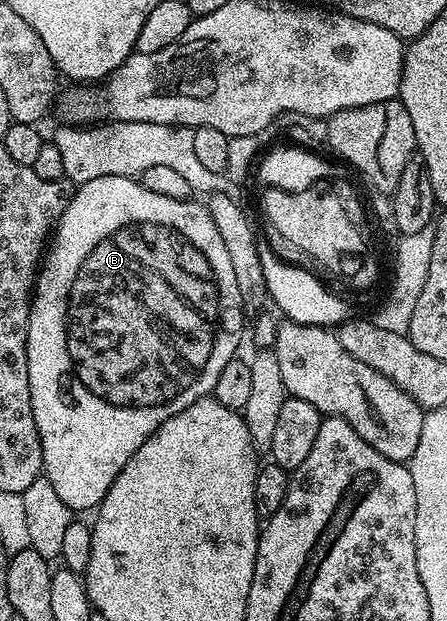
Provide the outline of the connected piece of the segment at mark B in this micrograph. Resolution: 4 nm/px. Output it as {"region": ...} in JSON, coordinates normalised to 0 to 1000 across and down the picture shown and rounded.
{"region":[[[239,282],[174,298],[166,304],[141,348],[130,354],[114,395],[96,415],[65,494],[65,533],[60,535],[60,605],[69,625],[69,657],[78,670],[78,689],[87,696],[96,728],[96,768],[123,786],[132,805],[166,824],[215,823],[239,799],[257,767],[320,721],[333,704],[383,670],[427,657],[436,644],[465,641],[490,612],[490,599],[519,576],[532,575],[539,557],[539,530],[550,530],[553,506],[539,491],[532,456],[526,451],[517,414],[506,395],[468,346],[465,330],[450,332],[434,322],[356,316],[315,298],[304,285]]]}

